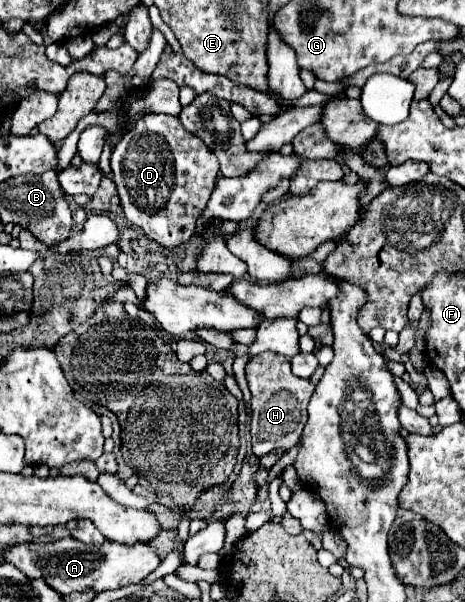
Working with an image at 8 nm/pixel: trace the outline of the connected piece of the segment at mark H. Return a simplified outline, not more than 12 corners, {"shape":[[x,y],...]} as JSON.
{"shape":[[284,355],[246,363],[252,451],[298,443],[316,389]]}

